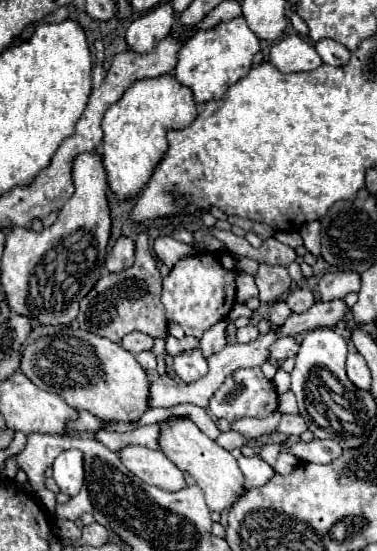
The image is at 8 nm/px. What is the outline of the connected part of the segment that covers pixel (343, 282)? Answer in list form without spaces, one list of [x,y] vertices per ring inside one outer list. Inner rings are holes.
[[[335,271],[325,273],[319,281],[319,293],[323,301],[343,299],[351,291],[359,291],[361,275],[357,271]]]

